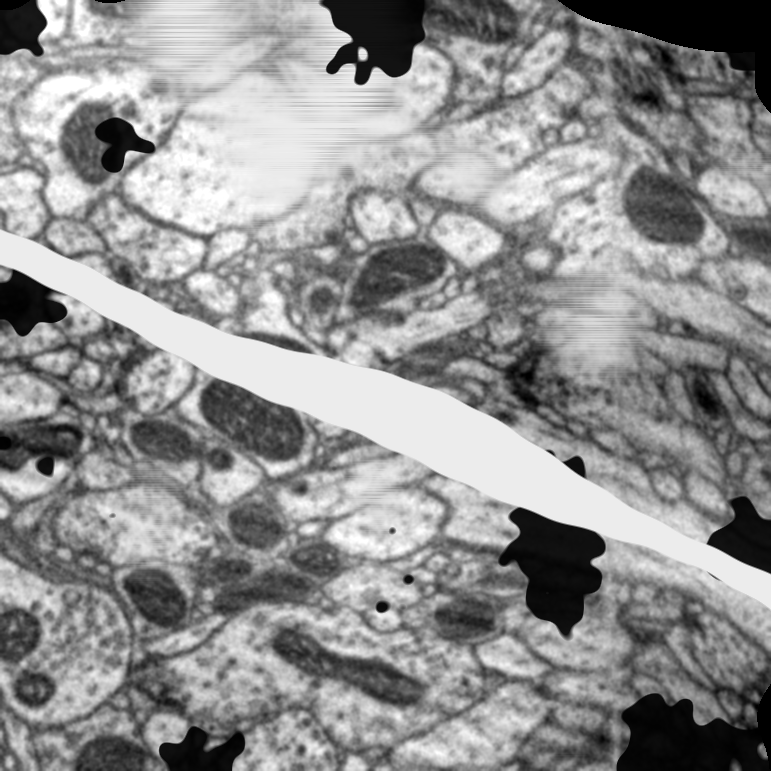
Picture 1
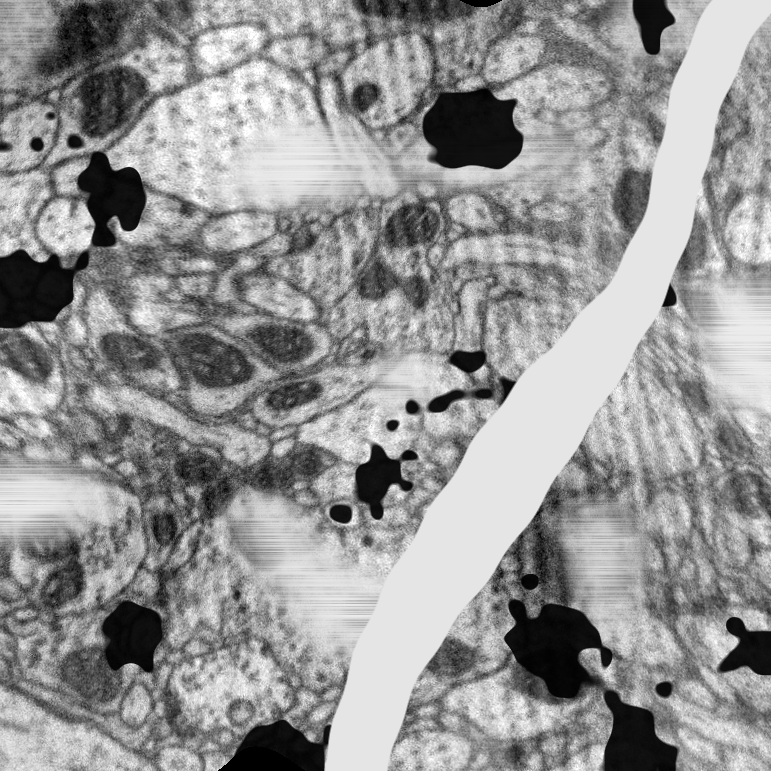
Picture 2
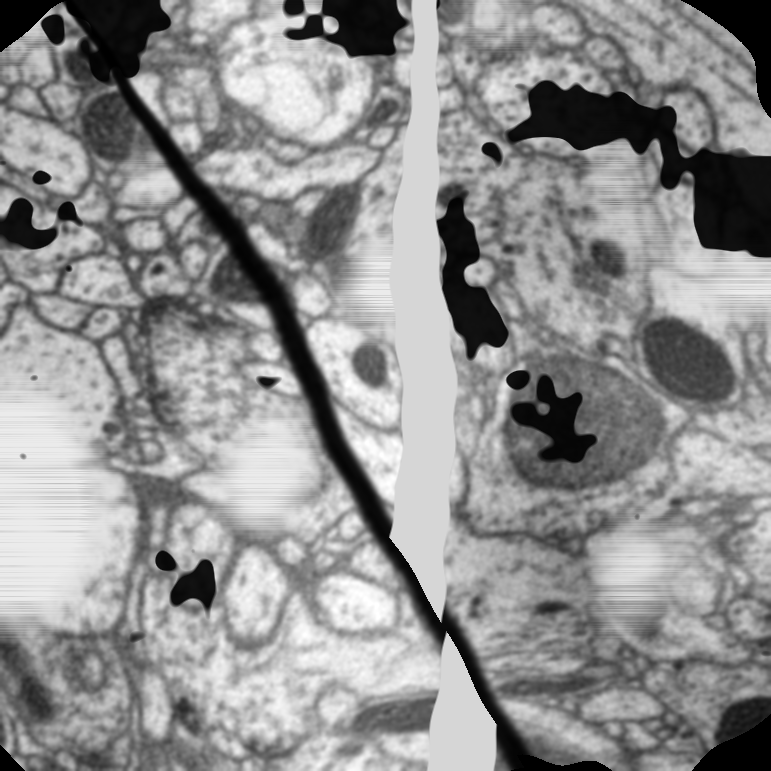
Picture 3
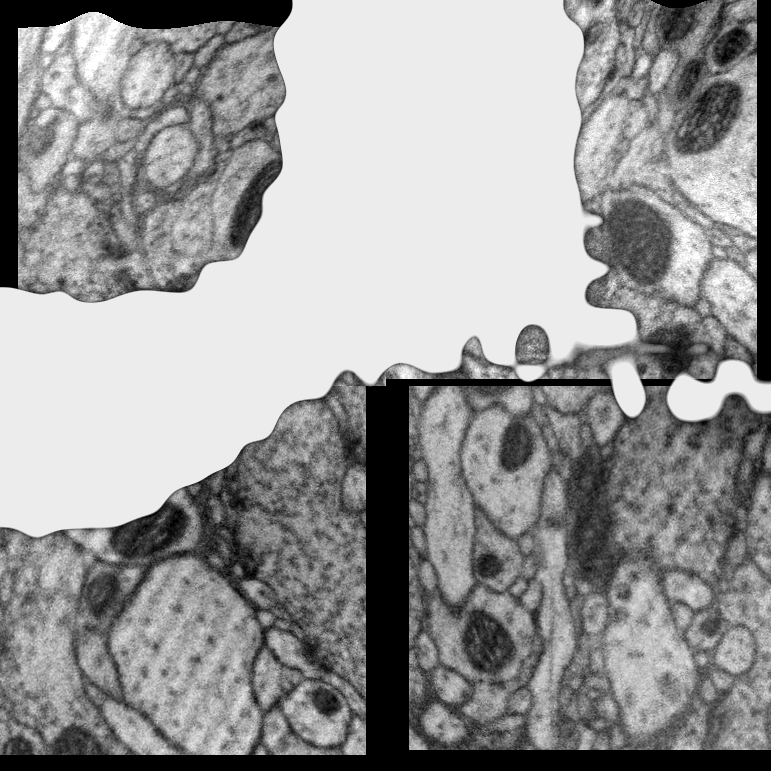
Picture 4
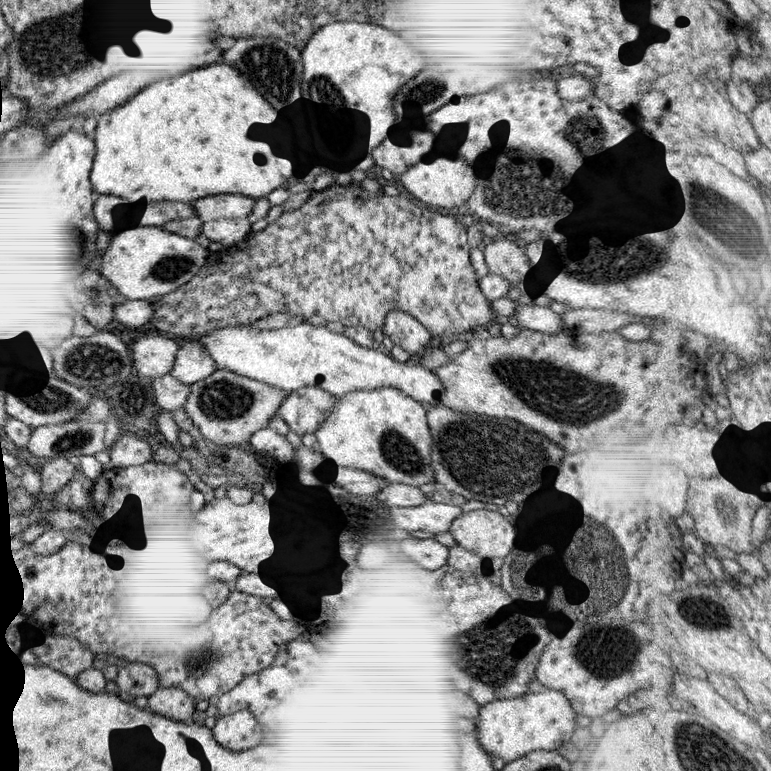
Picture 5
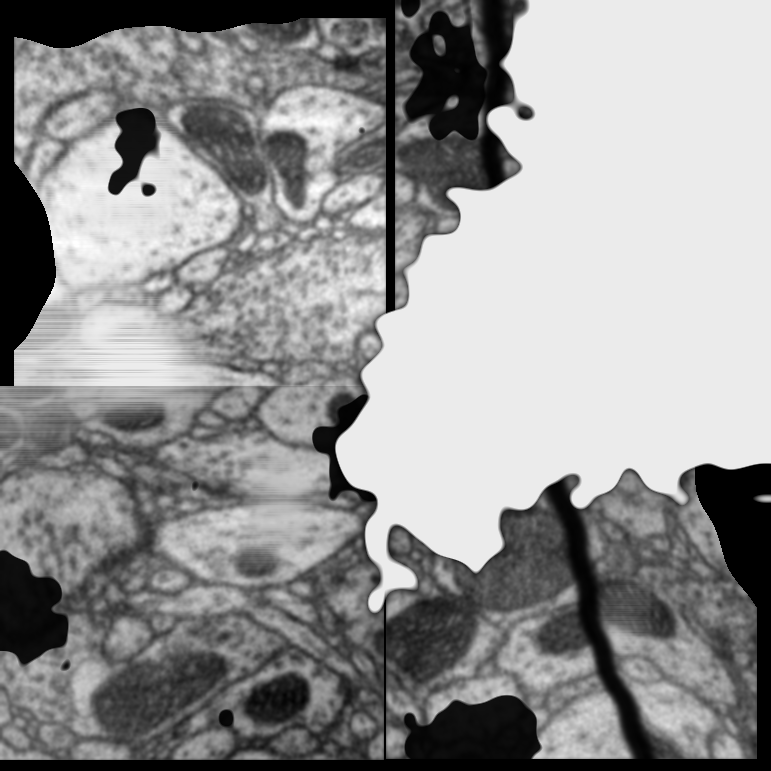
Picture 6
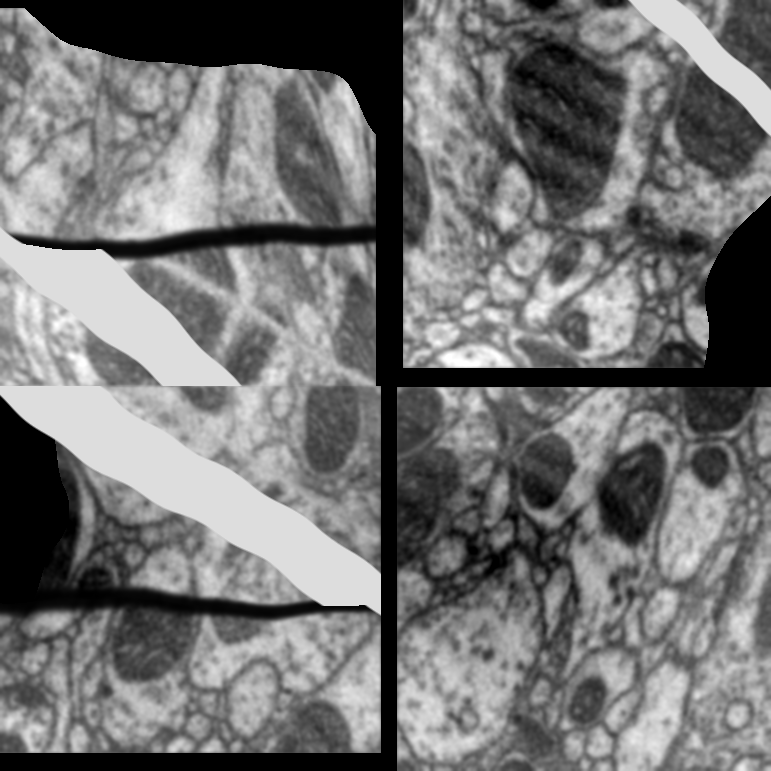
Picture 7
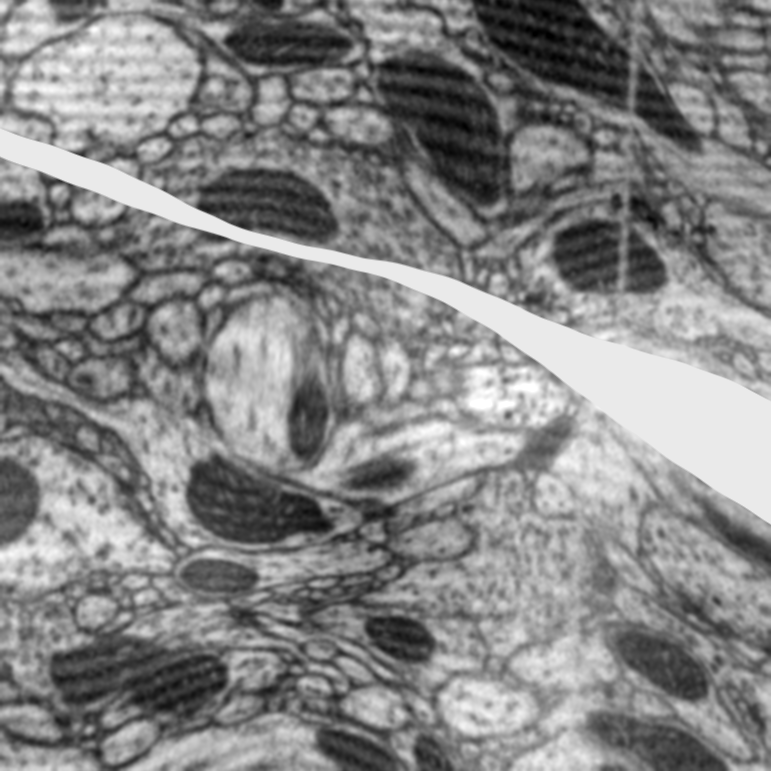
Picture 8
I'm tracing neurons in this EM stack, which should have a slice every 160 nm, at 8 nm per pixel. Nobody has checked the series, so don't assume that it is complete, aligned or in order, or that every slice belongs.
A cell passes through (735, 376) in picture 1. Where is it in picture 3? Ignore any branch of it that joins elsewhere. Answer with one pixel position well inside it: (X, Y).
(620, 704)

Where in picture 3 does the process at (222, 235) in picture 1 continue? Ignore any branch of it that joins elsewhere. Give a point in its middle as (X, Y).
(115, 350)

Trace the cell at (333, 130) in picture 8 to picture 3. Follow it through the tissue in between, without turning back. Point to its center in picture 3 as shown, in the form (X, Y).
(258, 591)

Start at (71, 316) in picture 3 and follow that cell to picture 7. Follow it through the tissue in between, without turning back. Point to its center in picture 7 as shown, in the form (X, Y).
(438, 335)

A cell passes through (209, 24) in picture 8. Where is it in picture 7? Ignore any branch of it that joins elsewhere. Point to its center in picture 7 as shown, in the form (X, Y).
(573, 264)

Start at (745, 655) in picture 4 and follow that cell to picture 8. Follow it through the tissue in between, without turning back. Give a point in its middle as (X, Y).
(94, 611)

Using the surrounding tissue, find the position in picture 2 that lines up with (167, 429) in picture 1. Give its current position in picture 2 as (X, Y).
(167, 344)

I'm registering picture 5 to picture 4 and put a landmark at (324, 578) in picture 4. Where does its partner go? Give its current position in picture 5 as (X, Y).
(315, 268)

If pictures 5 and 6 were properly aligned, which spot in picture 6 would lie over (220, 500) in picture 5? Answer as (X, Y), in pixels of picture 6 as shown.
(159, 499)

